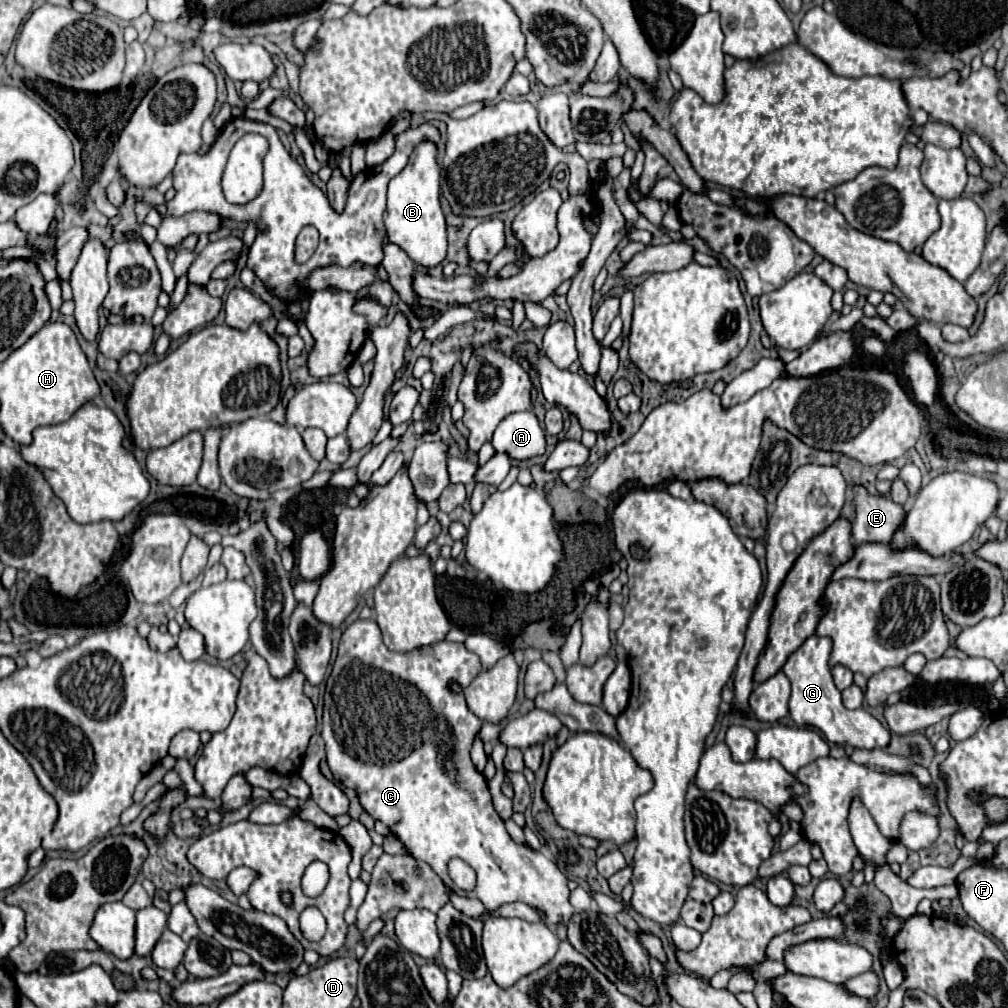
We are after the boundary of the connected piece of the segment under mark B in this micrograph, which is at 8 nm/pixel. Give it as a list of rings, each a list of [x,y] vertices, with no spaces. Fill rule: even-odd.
[[[422,142],[412,152],[408,166],[390,180],[384,216],[388,240],[424,268],[434,268],[446,258],[446,222],[440,204],[440,166],[436,158],[438,148],[430,142]]]

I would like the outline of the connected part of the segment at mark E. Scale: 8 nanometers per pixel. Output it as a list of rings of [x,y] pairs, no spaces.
[[[852,488],[856,520],[852,524],[852,536],[856,544],[878,542],[890,544],[894,532],[904,524],[906,510],[900,504],[894,504],[890,498],[870,496],[862,488]]]

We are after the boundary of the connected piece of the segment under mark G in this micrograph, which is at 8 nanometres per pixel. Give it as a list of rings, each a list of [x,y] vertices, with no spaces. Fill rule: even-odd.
[[[810,636],[794,654],[788,656],[782,672],[792,682],[790,718],[798,726],[818,728],[830,744],[852,746],[852,748],[860,748],[860,750],[886,748],[892,740],[892,734],[890,734],[888,728],[884,728],[864,708],[856,708],[856,710],[844,708],[842,700],[840,700],[840,690],[834,686],[832,674],[830,674],[830,664],[828,664],[830,650],[832,650],[832,640],[830,638]]]

